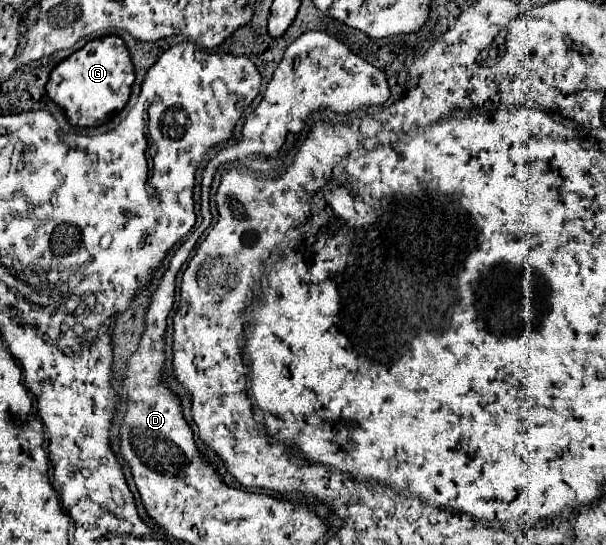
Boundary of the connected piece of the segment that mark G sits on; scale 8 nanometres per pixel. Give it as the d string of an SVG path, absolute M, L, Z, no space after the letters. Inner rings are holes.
M107 35L89 41L71 57L61 61L51 71L47 95L53 103L57 103L63 109L67 121L73 127L95 127L103 125L113 113L119 113L125 107L133 81L133 63L123 39Z

